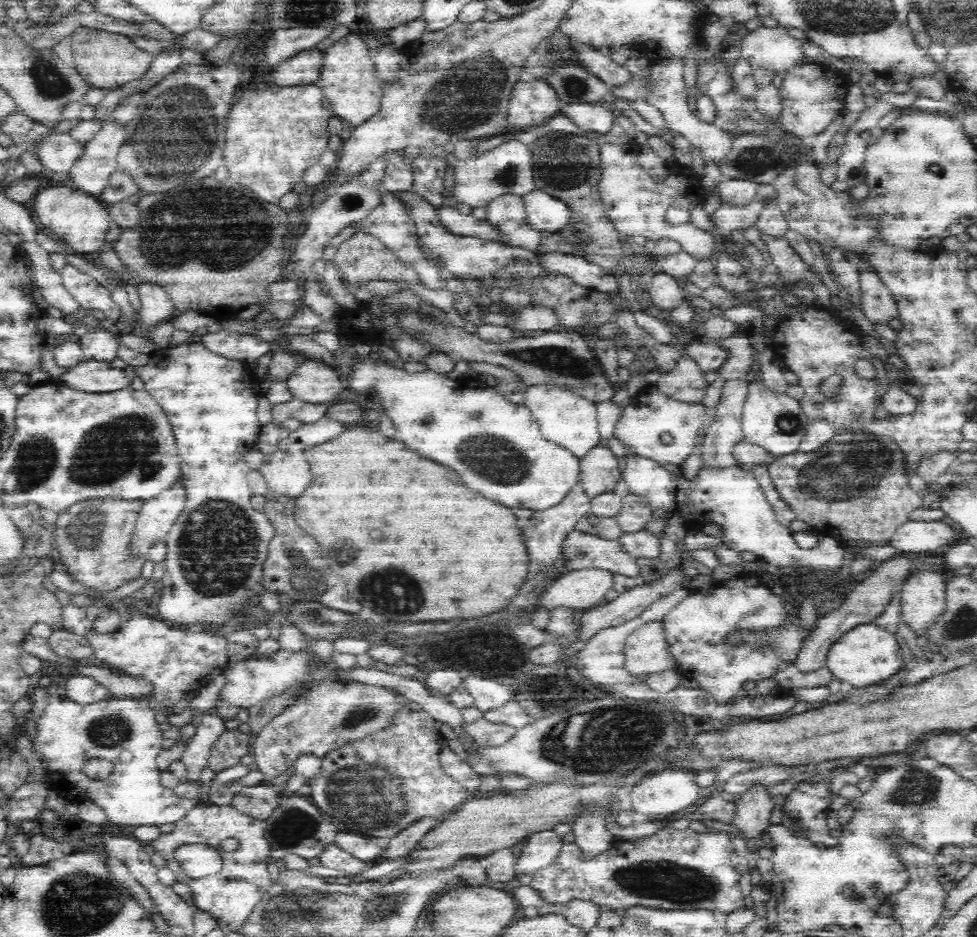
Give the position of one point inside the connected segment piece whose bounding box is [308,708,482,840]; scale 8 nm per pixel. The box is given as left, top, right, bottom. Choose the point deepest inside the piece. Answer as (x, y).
(378, 786)

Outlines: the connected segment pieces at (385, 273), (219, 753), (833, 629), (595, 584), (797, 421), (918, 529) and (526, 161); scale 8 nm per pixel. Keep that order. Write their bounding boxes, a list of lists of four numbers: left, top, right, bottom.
[[334,234,420,286],[208,730,254,774],[794,556,944,674],[540,570,614,614],[742,380,810,458],[890,522,956,554],[444,140,538,208]]

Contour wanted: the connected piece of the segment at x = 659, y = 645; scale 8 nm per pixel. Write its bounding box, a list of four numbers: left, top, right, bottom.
[622,622,678,678]

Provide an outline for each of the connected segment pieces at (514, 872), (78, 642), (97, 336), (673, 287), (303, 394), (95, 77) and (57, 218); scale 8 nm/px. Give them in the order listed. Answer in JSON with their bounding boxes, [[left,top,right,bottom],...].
[[478,848,518,886],[48,626,98,664],[80,330,120,362],[644,272,686,312],[286,360,348,404],[70,28,154,90],[32,182,112,254]]

